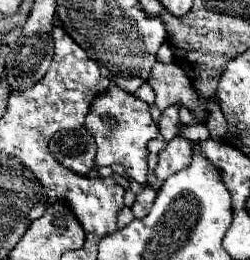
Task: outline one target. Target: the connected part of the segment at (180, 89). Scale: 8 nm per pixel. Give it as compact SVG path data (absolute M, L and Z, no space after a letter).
M155 62L149 74L149 84L155 92L155 104L159 106L159 110L177 104L185 106L197 122L203 122L203 116L207 116L207 110L203 110L189 76L181 66Z

